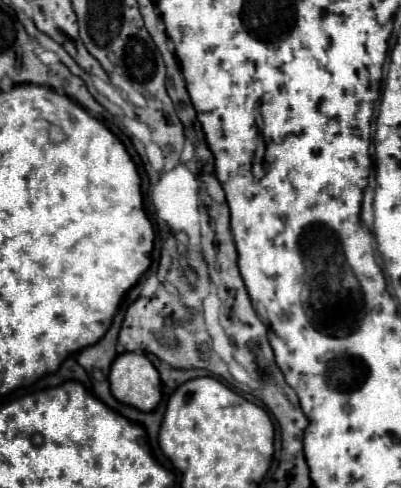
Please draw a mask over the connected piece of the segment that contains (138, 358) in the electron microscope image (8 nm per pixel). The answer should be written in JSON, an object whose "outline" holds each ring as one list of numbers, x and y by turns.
{"outline":[[121,353,111,365,109,383,117,401,145,413,153,411,161,399,159,373,141,353]]}

